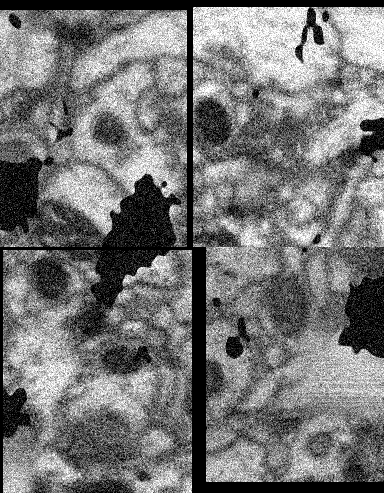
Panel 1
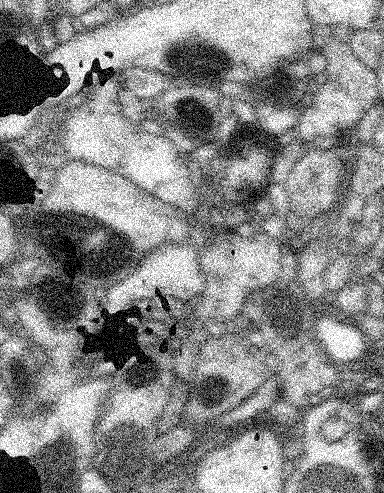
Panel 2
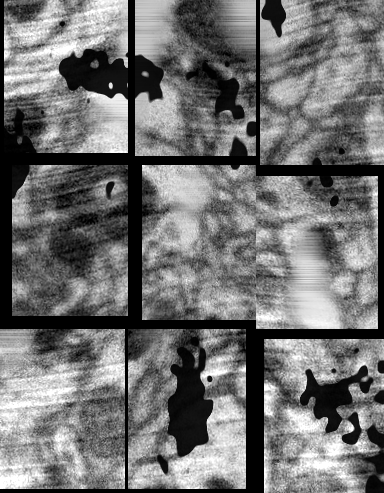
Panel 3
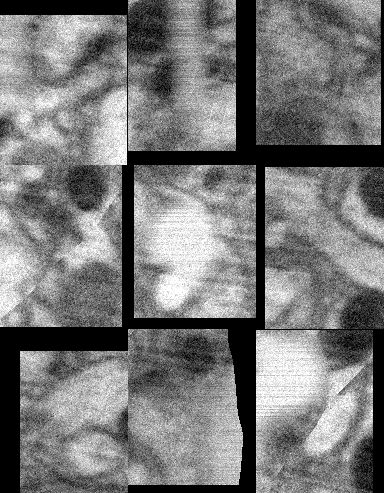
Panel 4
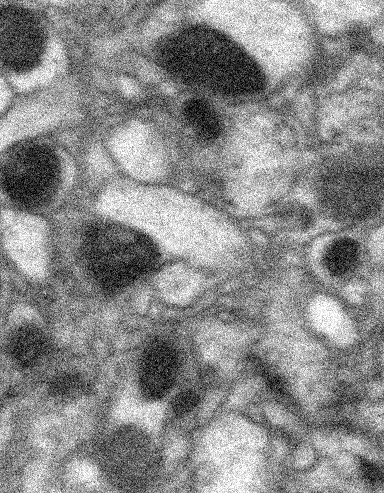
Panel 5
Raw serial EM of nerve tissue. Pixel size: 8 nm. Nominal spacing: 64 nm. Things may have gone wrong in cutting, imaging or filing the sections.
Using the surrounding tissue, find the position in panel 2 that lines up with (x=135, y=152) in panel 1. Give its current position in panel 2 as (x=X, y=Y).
(x=139, y=147)

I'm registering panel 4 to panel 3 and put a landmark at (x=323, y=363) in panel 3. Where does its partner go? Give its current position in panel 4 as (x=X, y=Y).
(x=39, y=36)

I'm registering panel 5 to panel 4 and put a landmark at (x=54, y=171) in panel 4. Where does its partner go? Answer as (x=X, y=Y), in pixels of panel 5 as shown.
(x=191, y=354)

